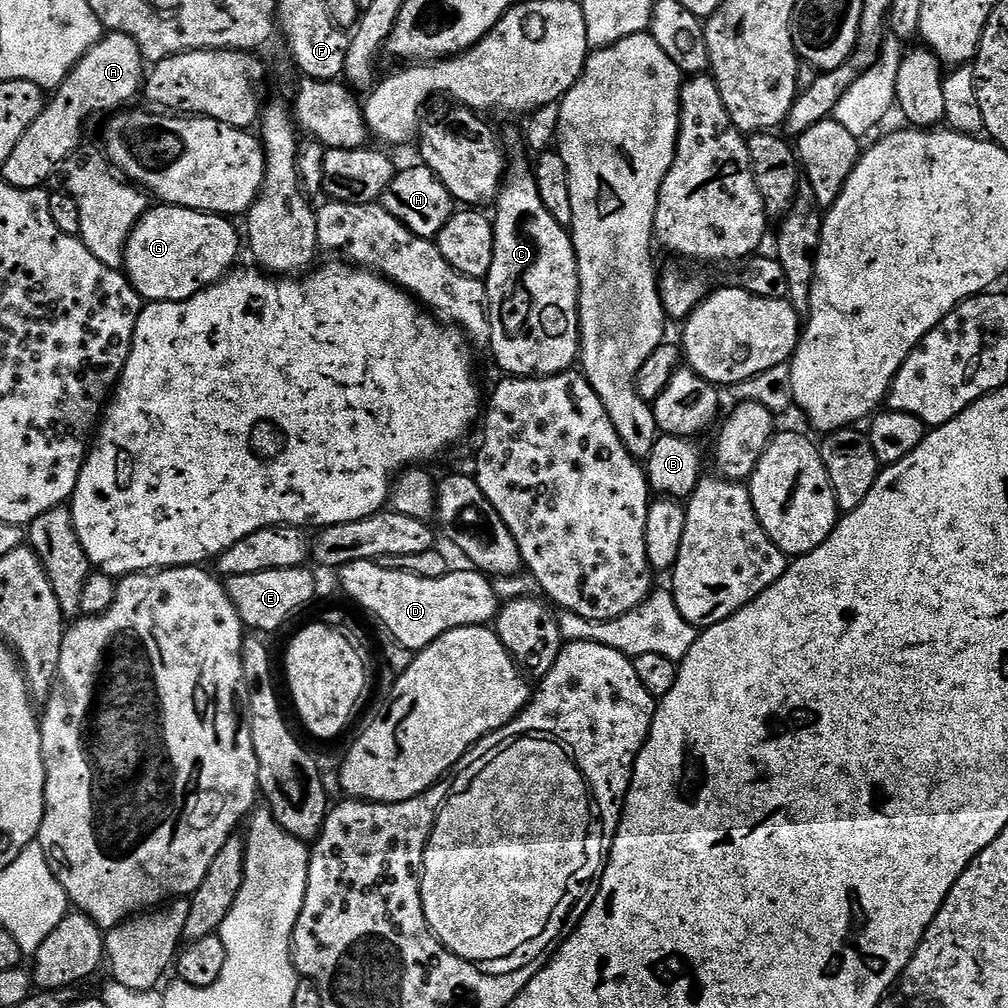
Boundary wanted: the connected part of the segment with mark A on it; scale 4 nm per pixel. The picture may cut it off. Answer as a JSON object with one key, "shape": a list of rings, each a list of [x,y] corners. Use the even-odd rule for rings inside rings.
{"shape":[[[121,32],[101,35],[97,44],[72,68],[64,83],[55,89],[56,96],[45,103],[42,114],[34,118],[30,130],[18,138],[18,146],[2,166],[2,178],[15,188],[38,188],[55,177],[59,167],[73,155],[84,136],[84,123],[103,112],[123,109],[141,91],[146,79],[146,61],[140,47]]]}

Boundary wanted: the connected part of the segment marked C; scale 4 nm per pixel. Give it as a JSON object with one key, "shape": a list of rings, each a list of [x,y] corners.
{"shape":[[[524,156],[511,157],[507,165],[504,178],[500,186],[500,194],[494,201],[496,216],[492,220],[494,230],[494,262],[490,262],[490,270],[486,277],[486,287],[488,290],[488,321],[492,331],[490,349],[492,356],[496,359],[498,367],[512,378],[535,378],[537,376],[556,376],[559,372],[567,372],[579,361],[580,358],[580,275],[578,274],[578,262],[576,261],[576,251],[572,245],[572,237],[569,229],[563,224],[559,224],[542,206],[542,197],[538,195],[538,186],[532,176],[533,165]]]}

